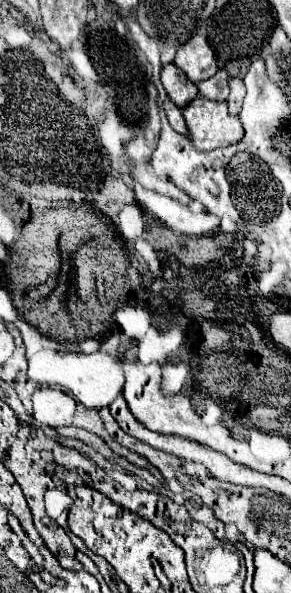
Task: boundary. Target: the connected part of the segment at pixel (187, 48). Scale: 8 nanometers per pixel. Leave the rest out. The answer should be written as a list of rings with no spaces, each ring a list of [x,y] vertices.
[[[192,36],[186,44],[182,44],[176,52],[174,64],[188,76],[190,82],[198,84],[216,74],[218,64],[212,48],[204,36]]]

